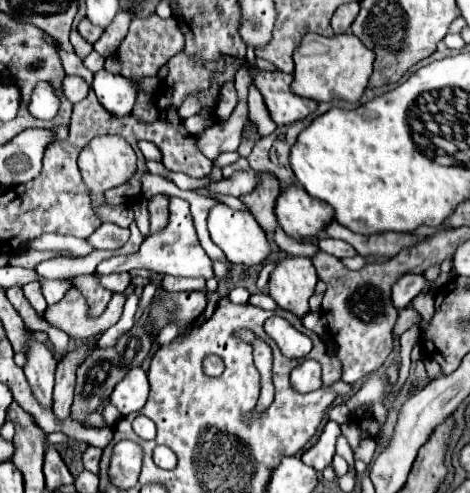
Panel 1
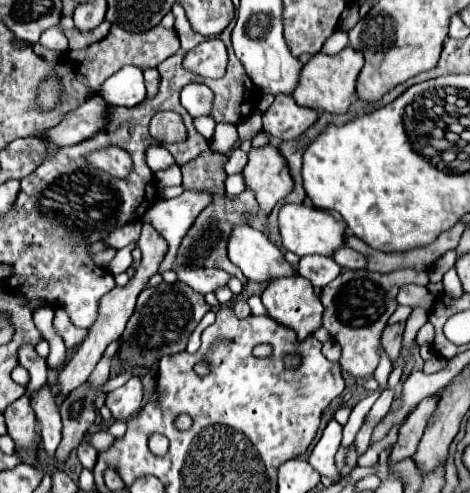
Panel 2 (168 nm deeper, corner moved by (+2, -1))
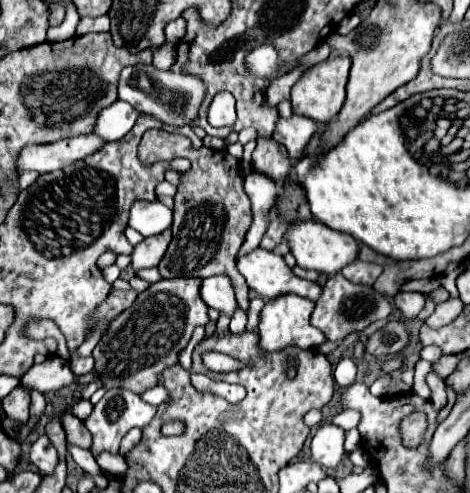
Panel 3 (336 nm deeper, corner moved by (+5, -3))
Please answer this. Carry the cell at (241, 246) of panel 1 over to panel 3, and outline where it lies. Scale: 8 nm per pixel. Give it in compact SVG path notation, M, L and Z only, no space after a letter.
M256 247L254 251L238 257L236 265L244 275L248 287L264 299L296 293L300 297L316 301L322 293L322 287L318 283L296 277L280 255L262 247Z

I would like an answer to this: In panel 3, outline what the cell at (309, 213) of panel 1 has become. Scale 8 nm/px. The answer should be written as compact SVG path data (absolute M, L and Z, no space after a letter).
M314 219L310 221L296 221L288 227L286 231L286 241L290 247L290 253L296 257L296 265L302 269L314 269L320 271L322 275L334 275L338 273L344 265L352 263L358 255L358 243L354 241L352 235L340 233L336 229L330 229L324 223L318 223Z

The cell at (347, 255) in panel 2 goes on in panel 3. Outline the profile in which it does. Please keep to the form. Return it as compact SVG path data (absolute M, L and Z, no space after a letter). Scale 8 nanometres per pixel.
M356 259L356 261L348 263L340 273L342 273L348 281L372 285L372 283L378 279L378 275L382 273L382 269L380 269L380 265L376 265L376 263L366 263L366 261Z

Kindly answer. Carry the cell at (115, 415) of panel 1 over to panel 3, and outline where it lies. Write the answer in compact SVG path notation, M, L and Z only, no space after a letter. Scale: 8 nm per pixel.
M80 399L74 407L72 407L72 413L78 417L78 419L86 419L90 413L92 413L92 403L86 401L86 399Z

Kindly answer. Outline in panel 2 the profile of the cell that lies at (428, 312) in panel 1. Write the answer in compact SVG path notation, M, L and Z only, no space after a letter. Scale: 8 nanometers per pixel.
M425 323L417 333L417 345L431 345L433 339L435 339L435 331L433 331L431 323Z

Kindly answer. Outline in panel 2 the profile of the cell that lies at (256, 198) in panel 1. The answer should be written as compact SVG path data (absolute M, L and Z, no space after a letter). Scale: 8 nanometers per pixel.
M271 143L257 149L251 147L243 177L247 187L255 191L257 203L265 213L269 213L279 201L283 201L293 189L289 165L279 147Z

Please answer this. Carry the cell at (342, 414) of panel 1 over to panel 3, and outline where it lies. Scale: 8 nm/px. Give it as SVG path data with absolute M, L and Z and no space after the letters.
M344 409L342 413L338 413L338 415L332 417L332 423L338 425L338 427L342 427L342 429L352 429L352 427L358 425L358 421L360 421L360 413L352 411L352 409Z

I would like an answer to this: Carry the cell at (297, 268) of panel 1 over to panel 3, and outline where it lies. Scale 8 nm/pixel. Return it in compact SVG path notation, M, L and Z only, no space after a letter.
M294 293L280 295L272 301L266 301L266 305L260 313L260 325L258 325L260 347L268 353L284 349L288 345L298 345L300 349L316 349L322 341L326 341L326 337L324 337L324 333L320 333L320 329L310 325L312 309L314 309L312 301L308 301L304 297L296 297Z

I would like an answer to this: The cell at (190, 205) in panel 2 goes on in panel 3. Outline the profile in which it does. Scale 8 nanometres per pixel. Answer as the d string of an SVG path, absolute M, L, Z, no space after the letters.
M136 201L130 209L128 225L134 227L143 237L160 235L172 227L172 209L160 201Z

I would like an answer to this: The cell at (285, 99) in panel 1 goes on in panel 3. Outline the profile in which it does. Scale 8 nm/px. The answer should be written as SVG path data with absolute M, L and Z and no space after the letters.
M292 115L288 119L278 117L272 139L282 143L292 159L298 159L314 133L316 133L316 121L310 121L308 117L302 115Z

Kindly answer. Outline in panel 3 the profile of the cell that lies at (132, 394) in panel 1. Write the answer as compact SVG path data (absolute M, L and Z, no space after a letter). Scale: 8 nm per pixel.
M108 389L106 395L94 405L94 411L92 415L84 421L84 425L88 427L88 431L92 433L94 437L94 443L92 443L92 453L100 453L100 451L110 451L110 453L118 453L118 447L120 447L120 439L132 429L132 427L144 427L150 423L150 419L154 417L156 413L156 407L154 405L148 405L144 403L136 393L128 391L128 389Z

